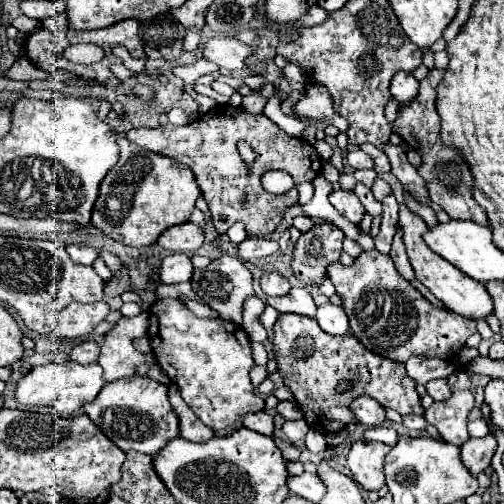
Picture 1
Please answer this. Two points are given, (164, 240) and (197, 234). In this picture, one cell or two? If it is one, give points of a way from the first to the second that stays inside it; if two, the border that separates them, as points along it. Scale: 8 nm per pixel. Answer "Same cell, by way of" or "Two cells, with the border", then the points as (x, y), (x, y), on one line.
Same cell, by way of (181, 237)

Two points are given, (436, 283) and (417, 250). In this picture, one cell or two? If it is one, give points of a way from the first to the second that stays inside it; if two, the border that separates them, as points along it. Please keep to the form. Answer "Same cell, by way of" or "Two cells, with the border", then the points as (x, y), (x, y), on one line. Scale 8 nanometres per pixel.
Same cell, by way of (424, 265)

